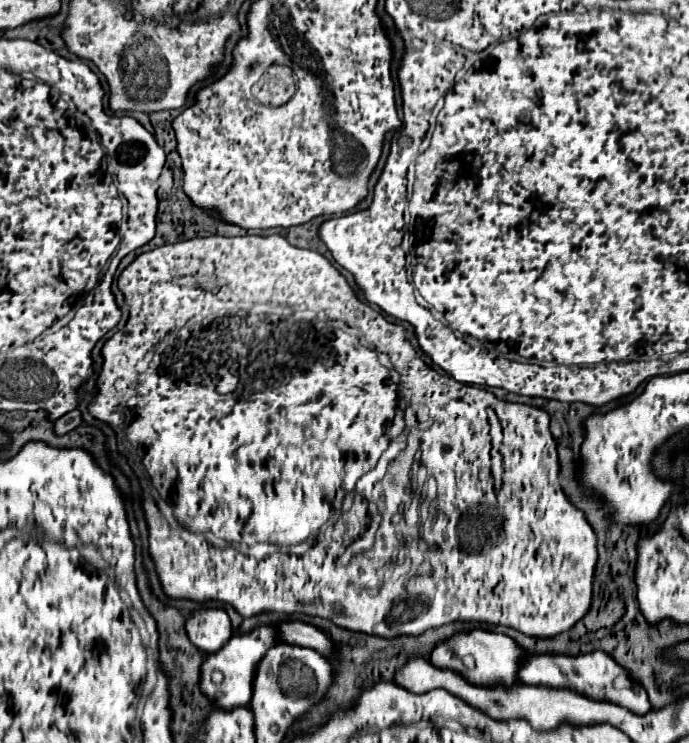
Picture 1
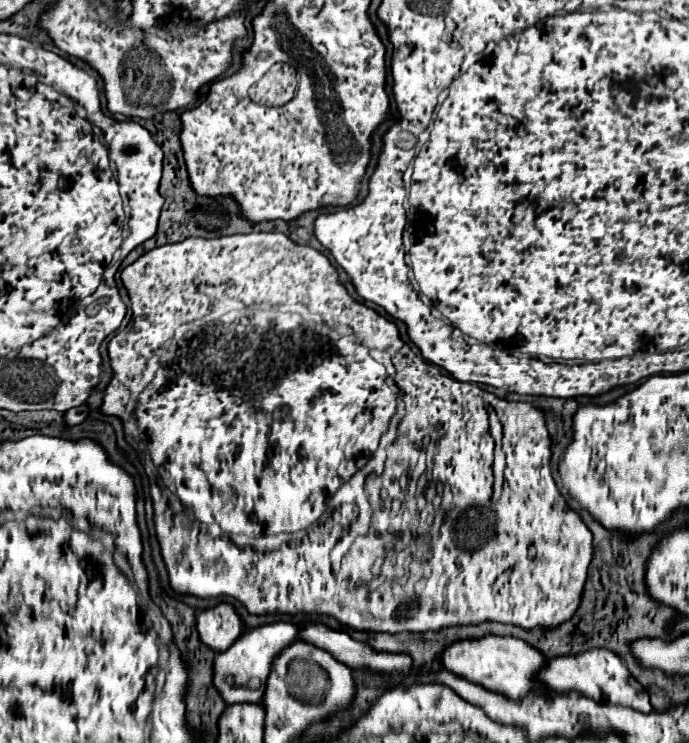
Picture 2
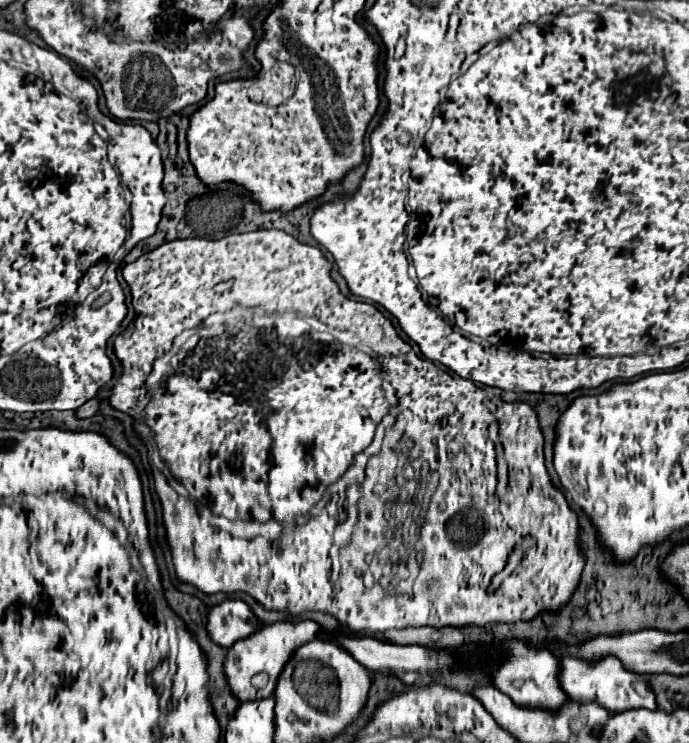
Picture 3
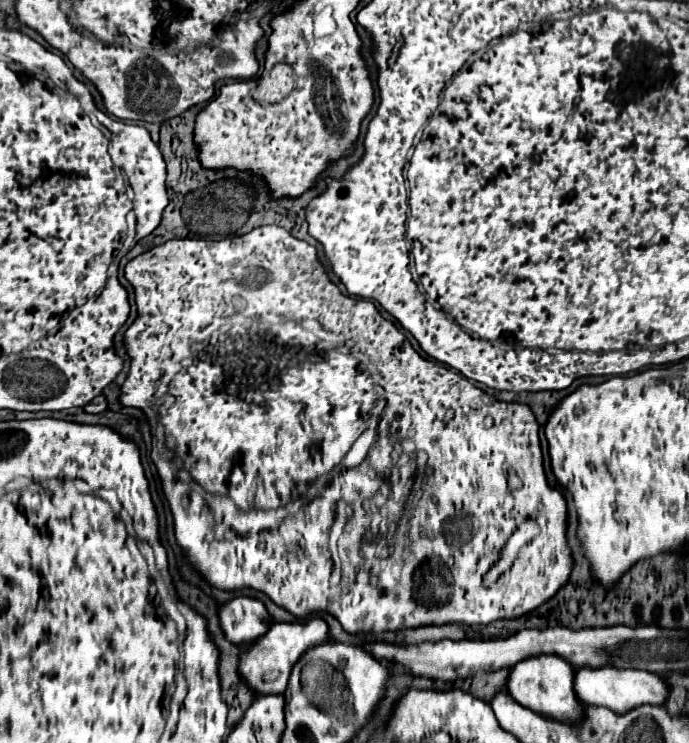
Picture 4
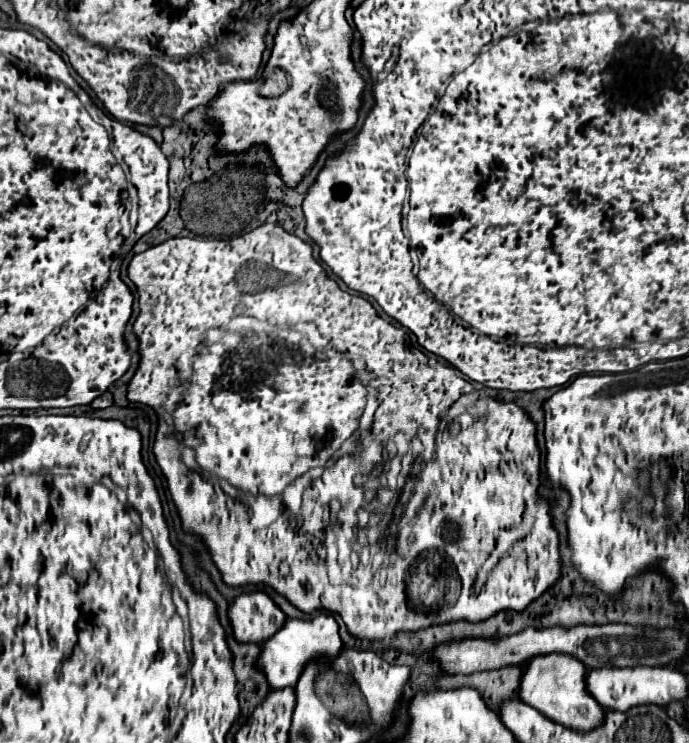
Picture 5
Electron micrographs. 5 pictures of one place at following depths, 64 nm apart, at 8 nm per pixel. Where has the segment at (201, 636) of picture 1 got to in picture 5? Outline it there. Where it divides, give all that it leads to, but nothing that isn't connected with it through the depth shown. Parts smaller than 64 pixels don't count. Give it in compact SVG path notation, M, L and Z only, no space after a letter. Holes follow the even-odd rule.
M264 592L238 596L228 608L230 626L236 642L264 642L286 620L282 610Z

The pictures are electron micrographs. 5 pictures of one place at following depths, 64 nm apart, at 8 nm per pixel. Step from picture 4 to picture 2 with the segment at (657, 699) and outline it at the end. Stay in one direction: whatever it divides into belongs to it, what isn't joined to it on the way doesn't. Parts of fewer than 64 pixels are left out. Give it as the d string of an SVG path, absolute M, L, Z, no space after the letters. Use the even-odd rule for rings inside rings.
M604 648L588 650L588 652L576 654L576 656L556 656L552 662L548 660L548 668L544 668L544 672L540 672L540 676L542 676L540 680L544 680L544 684L548 684L548 688L552 688L552 692L576 690L582 696L588 696L596 702L628 706L638 712L652 712L648 692L630 676L624 662L614 652L604 650Z

